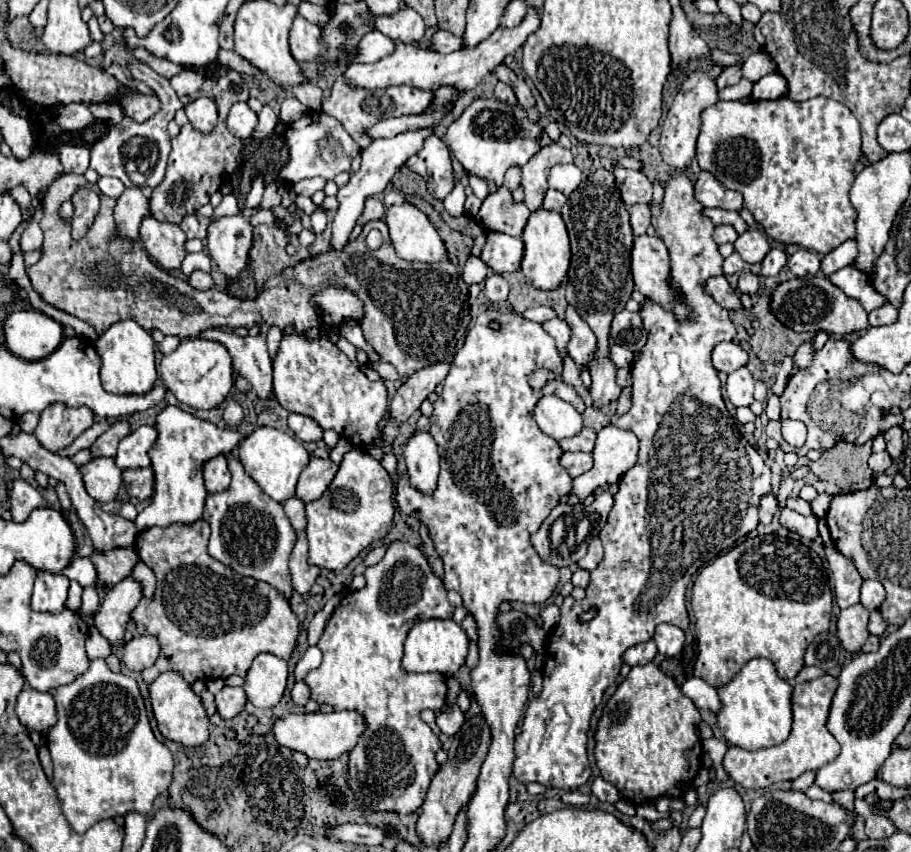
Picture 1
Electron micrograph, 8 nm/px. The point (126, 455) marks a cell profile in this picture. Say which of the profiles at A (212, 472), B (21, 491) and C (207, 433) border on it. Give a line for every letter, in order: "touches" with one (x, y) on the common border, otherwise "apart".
A: apart
B: apart
C: touches (153, 445)

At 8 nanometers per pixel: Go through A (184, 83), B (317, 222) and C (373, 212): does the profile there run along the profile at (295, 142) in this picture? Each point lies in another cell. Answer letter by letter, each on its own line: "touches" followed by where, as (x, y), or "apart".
A: apart
B: apart
C: apart

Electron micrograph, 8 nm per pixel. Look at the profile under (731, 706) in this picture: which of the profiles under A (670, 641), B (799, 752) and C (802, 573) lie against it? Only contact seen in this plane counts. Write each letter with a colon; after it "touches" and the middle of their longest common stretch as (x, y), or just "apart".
A: apart
B: touches (779, 743)
C: touches (751, 659)

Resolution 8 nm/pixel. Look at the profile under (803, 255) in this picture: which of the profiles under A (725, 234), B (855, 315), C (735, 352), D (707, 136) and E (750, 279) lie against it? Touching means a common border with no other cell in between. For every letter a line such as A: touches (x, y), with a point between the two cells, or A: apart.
A: apart
B: touches (806, 276)
C: apart
D: touches (811, 250)
E: apart

